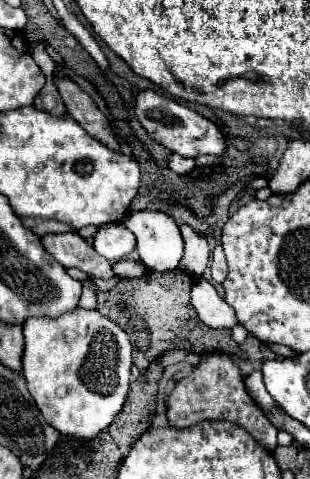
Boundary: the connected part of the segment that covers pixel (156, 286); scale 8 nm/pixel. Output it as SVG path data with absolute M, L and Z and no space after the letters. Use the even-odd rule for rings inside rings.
M180 269L158 273L148 271L140 279L120 279L120 283L112 291L98 291L98 311L118 323L130 337L134 347L132 359L140 371L146 371L152 361L164 355L170 349L184 349L188 353L228 353L246 359L246 353L232 339L230 329L210 329L206 327L194 313L190 305L190 287L192 277ZM124 301L128 305L126 311L118 307Z

